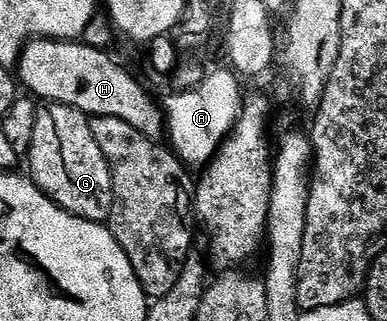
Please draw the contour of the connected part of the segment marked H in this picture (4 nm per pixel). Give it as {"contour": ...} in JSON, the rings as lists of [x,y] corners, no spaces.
{"contour":[[[35,38],[22,50],[22,57],[16,65],[16,75],[21,87],[26,88],[31,97],[42,102],[51,104],[63,104],[72,106],[91,118],[96,116],[107,116],[108,118],[120,118],[120,122],[128,122],[132,130],[140,130],[149,140],[158,140],[161,132],[164,132],[164,112],[148,93],[142,89],[142,84],[126,68],[121,68],[116,61],[110,57],[109,51],[93,48],[85,42],[72,40],[47,40]]]}

